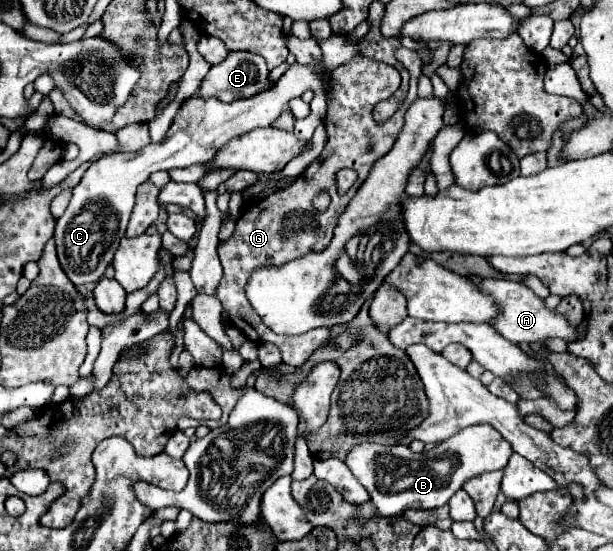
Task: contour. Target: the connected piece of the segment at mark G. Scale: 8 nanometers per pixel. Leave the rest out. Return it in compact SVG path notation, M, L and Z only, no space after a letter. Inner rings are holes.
M355 57L351 63L343 63L343 67L337 67L333 71L333 89L329 89L326 94L327 113L325 117L325 127L327 127L327 145L322 153L312 162L305 171L303 177L299 177L291 187L273 193L261 201L269 201L269 205L261 205L261 201L249 205L243 215L237 221L235 233L231 239L219 245L219 259L225 269L225 275L219 283L217 297L223 305L225 311L229 311L229 323L237 327L243 335L247 335L251 341L271 341L275 343L282 354L282 361L292 366L298 367L303 364L319 345L323 345L331 333L327 327L311 329L305 335L297 337L287 337L287 335L275 335L267 325L259 319L255 309L245 297L245 283L251 275L251 271L259 265L283 265L291 259L297 259L309 251L323 251L331 239L333 239L333 229L337 225L339 215L345 211L347 203L355 195L355 189L361 187L361 183L367 179L373 163L381 159L389 149L393 147L401 127L403 127L403 117L409 109L409 105L417 99L417 79L411 79L411 89L405 97L403 107L397 109L397 113L385 121L385 123L375 123L373 121L373 107L379 101L389 99L401 85L401 77L395 67L367 59L367 57ZM339 169L355 169L357 171L357 181L353 187L345 193L337 193L337 183L335 183L335 173ZM319 191L329 191L331 195L331 205L327 211L319 213L313 209L311 201Z

